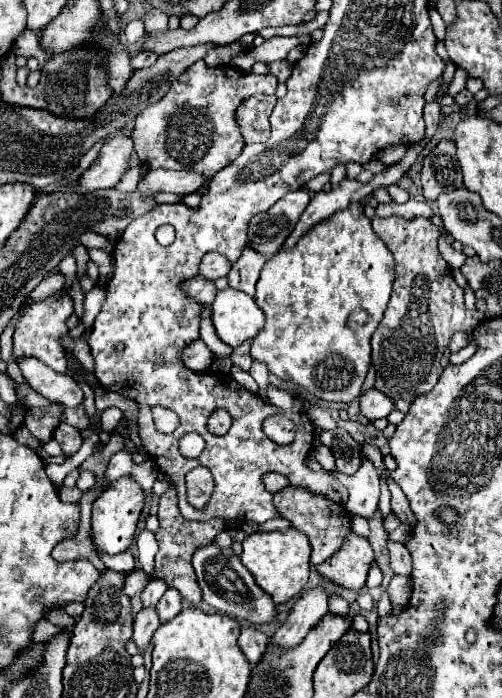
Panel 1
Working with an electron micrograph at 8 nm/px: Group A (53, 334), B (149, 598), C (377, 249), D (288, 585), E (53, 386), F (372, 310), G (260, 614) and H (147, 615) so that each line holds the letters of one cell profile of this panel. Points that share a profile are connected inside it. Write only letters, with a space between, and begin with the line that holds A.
A
B
C F
D
E
G
H

